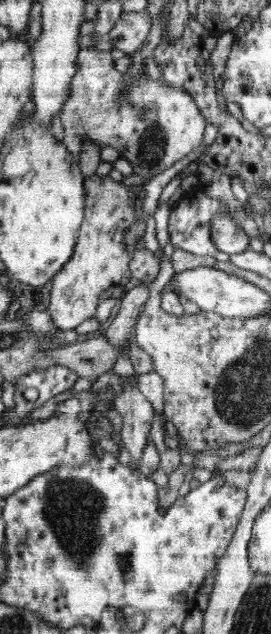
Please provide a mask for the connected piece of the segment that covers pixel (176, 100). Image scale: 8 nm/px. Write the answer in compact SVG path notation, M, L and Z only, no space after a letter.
M83 49L78 53L76 68L67 99L58 113L64 133L62 142L71 154L77 155L86 137L90 143L94 141L98 147L111 146L117 149L120 157L131 163L132 173L149 181L199 147L206 121L190 93L169 85L165 80L157 81L146 76L133 80L132 84L127 86L125 74L115 68L111 52Z

